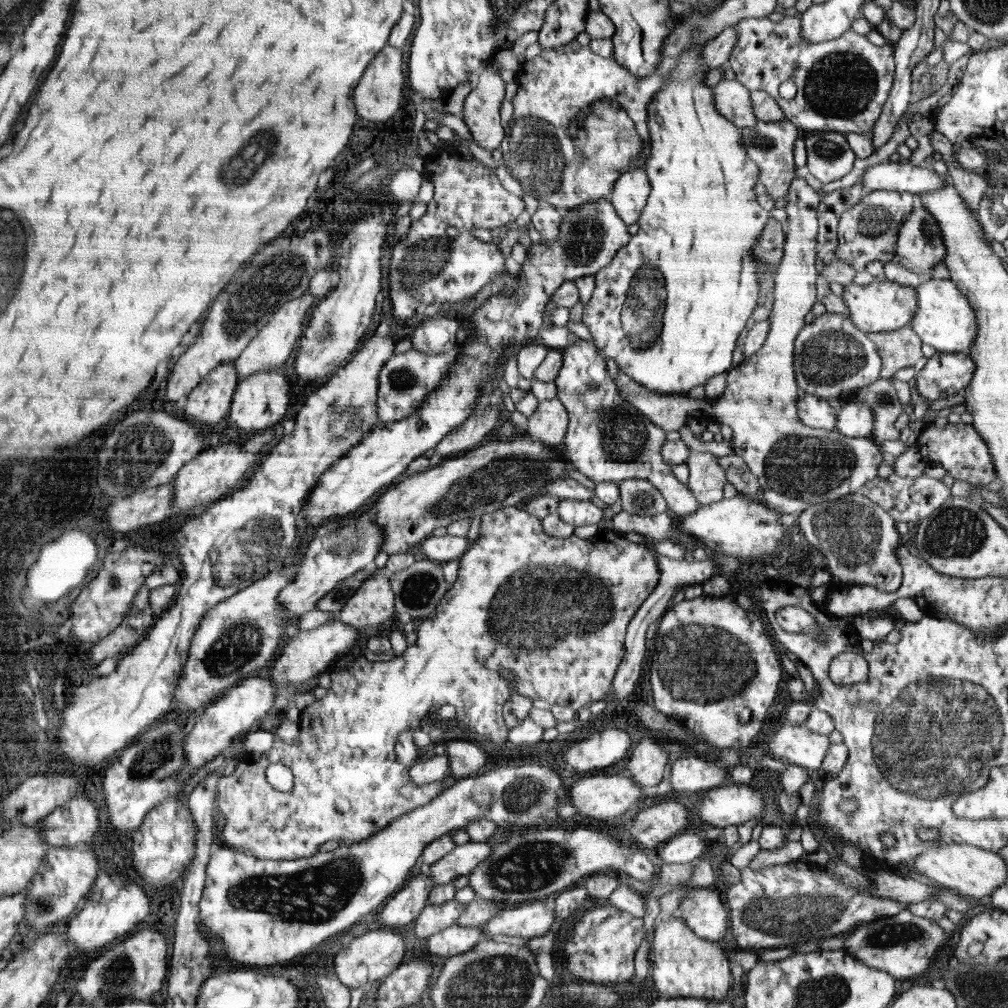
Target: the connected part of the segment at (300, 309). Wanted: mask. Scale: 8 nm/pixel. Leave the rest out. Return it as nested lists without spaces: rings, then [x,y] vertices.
[[[308,292],[300,295],[300,298],[296,298],[295,301],[287,302],[286,305],[280,306],[280,309],[276,310],[271,320],[267,322],[267,328],[263,329],[234,361],[239,379],[244,379],[256,372],[274,370],[274,366],[282,366],[290,356],[294,356],[292,354],[294,344],[298,340],[298,334],[302,332],[302,322],[306,322],[306,314],[310,313],[312,304],[314,304],[314,296]]]

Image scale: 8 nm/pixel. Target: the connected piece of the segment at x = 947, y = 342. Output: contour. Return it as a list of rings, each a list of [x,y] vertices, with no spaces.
[[[930,279],[915,288],[916,315],[911,326],[924,344],[929,344],[938,353],[969,352],[970,345],[978,335],[978,322],[970,302],[960,293],[952,280]]]

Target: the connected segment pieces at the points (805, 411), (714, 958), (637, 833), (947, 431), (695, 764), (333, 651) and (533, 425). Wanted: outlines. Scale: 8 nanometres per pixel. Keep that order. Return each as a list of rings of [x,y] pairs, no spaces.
[[[801,393],[796,406],[798,416],[806,426],[827,431],[836,430],[838,410],[834,409],[826,399]]]
[[[679,913],[671,917],[659,917],[650,942],[653,945],[648,956],[652,968],[650,977],[663,997],[722,1003],[728,996],[732,978],[730,962],[726,962],[726,954],[718,948],[720,943],[700,938]]]
[[[676,802],[646,807],[646,810],[636,814],[630,828],[630,836],[634,838],[635,844],[652,849],[684,830],[690,817],[689,810]]]
[[[948,423],[943,428],[938,428],[934,424],[926,425],[918,434],[916,446],[923,458],[928,462],[938,463],[938,466],[942,466],[956,480],[964,480],[975,485],[990,484],[996,480],[992,453],[972,423]]]
[[[694,754],[692,758],[680,758],[676,760],[669,773],[670,783],[675,792],[705,792],[708,788],[718,788],[726,778],[726,768],[720,768],[712,761],[702,760],[702,757]]]
[[[338,618],[309,631],[297,630],[291,636],[288,645],[284,646],[283,653],[270,668],[268,678],[274,682],[276,690],[284,690],[290,684],[296,684],[304,689],[313,684],[318,676],[326,672],[326,668],[334,663],[336,658],[344,656],[354,647],[358,634],[358,629],[354,626],[348,626],[348,624],[342,624]]]
[[[558,397],[539,402],[536,411],[528,417],[528,432],[531,438],[554,448],[563,450],[564,436],[567,435],[569,416]]]

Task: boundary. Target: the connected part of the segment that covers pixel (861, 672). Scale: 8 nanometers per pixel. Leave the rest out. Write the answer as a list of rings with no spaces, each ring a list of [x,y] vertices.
[[[840,652],[830,662],[828,675],[835,684],[850,685],[868,678],[868,661],[858,652]]]

